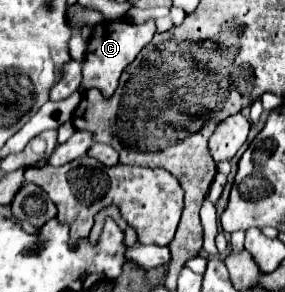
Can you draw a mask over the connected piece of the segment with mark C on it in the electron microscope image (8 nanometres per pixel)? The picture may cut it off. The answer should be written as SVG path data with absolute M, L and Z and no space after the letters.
M118 18L118 20L104 20L100 24L94 26L92 36L88 40L88 50L86 56L82 60L82 82L80 82L80 90L86 92L90 88L98 88L102 92L102 96L110 98L114 94L114 88L118 86L118 78L122 74L122 70L138 56L138 52L150 44L152 36L156 34L156 20L148 18L142 24L134 24L128 22L126 18Z

